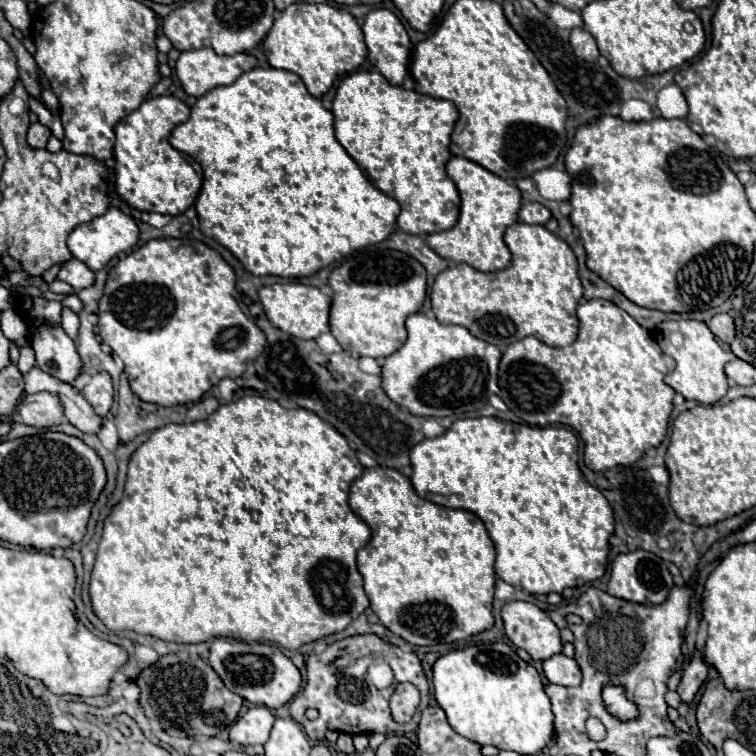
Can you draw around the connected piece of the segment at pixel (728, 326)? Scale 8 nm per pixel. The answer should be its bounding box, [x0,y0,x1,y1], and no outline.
[708,314,734,344]

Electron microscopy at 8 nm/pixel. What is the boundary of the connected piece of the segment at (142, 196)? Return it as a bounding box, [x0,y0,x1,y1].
[114,94,202,216]

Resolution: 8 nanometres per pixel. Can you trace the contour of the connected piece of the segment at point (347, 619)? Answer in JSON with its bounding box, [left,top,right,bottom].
[90,396,370,650]

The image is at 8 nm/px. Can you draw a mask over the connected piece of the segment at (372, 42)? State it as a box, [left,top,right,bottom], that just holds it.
[362,8,410,86]

